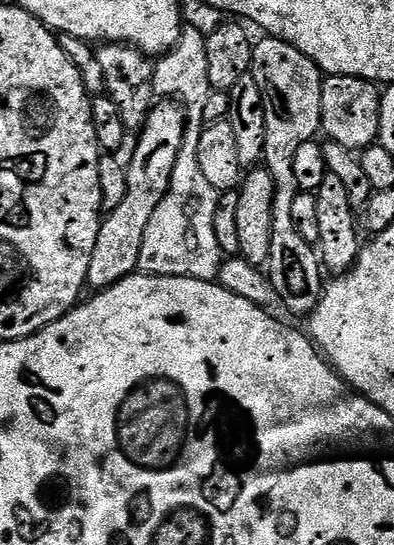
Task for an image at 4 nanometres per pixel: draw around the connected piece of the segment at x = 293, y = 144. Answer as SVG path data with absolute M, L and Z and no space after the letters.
M272 37L258 38L253 44L253 70L251 72L252 82L259 85L263 93L263 105L265 106L265 124L267 133L265 134L265 153L263 156L263 166L271 173L275 181L275 205L273 206L273 220L271 221L271 253L267 264L267 278L273 285L273 289L278 300L285 302L285 307L289 311L301 317L307 317L319 305L321 292L323 290L323 264L319 258L319 251L316 246L307 241L303 241L303 233L295 229L295 216L291 214L291 208L295 206L295 197L301 194L299 180L295 178L295 156L299 153L299 148L308 143L314 142L321 131L321 110L323 109L323 85L321 80L323 72L315 65L295 45L287 45L287 41Z

